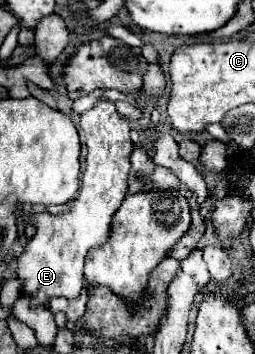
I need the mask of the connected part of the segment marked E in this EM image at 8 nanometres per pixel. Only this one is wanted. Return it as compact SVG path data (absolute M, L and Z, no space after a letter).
M101 99L81 115L81 131L87 139L87 159L81 189L71 201L71 209L67 213L35 215L35 237L27 243L23 255L19 257L17 275L23 279L23 291L31 297L33 305L45 305L53 297L79 297L87 251L107 241L111 219L127 195L127 177L131 169L129 155L133 151L129 119L117 113L113 101Z

